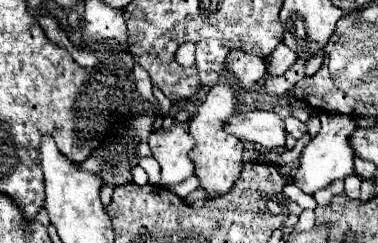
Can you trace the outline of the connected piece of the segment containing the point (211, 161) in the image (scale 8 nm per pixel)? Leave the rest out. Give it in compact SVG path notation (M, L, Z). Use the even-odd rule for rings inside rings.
M226 83L226 85L216 85L208 91L204 103L198 107L198 113L190 121L190 135L196 139L196 147L190 153L190 159L194 163L194 175L200 181L200 187L206 191L208 199L226 195L234 183L240 179L242 173L242 141L236 141L230 133L224 133L224 121L234 115L236 111L236 91Z

